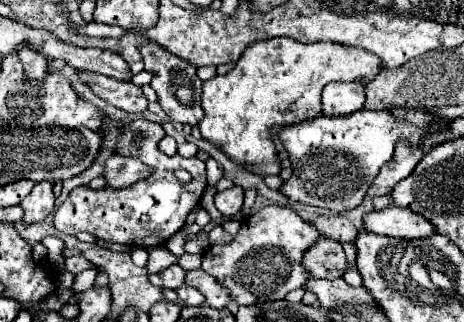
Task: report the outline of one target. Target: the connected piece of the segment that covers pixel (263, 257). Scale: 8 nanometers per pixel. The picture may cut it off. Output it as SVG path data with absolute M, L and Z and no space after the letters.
M280 205L260 209L242 221L240 233L228 245L216 245L206 249L202 257L202 269L220 279L232 293L238 305L252 305L260 301L278 301L292 289L304 287L310 279L308 269L302 265L304 253L322 239L322 233L304 221L296 211Z

